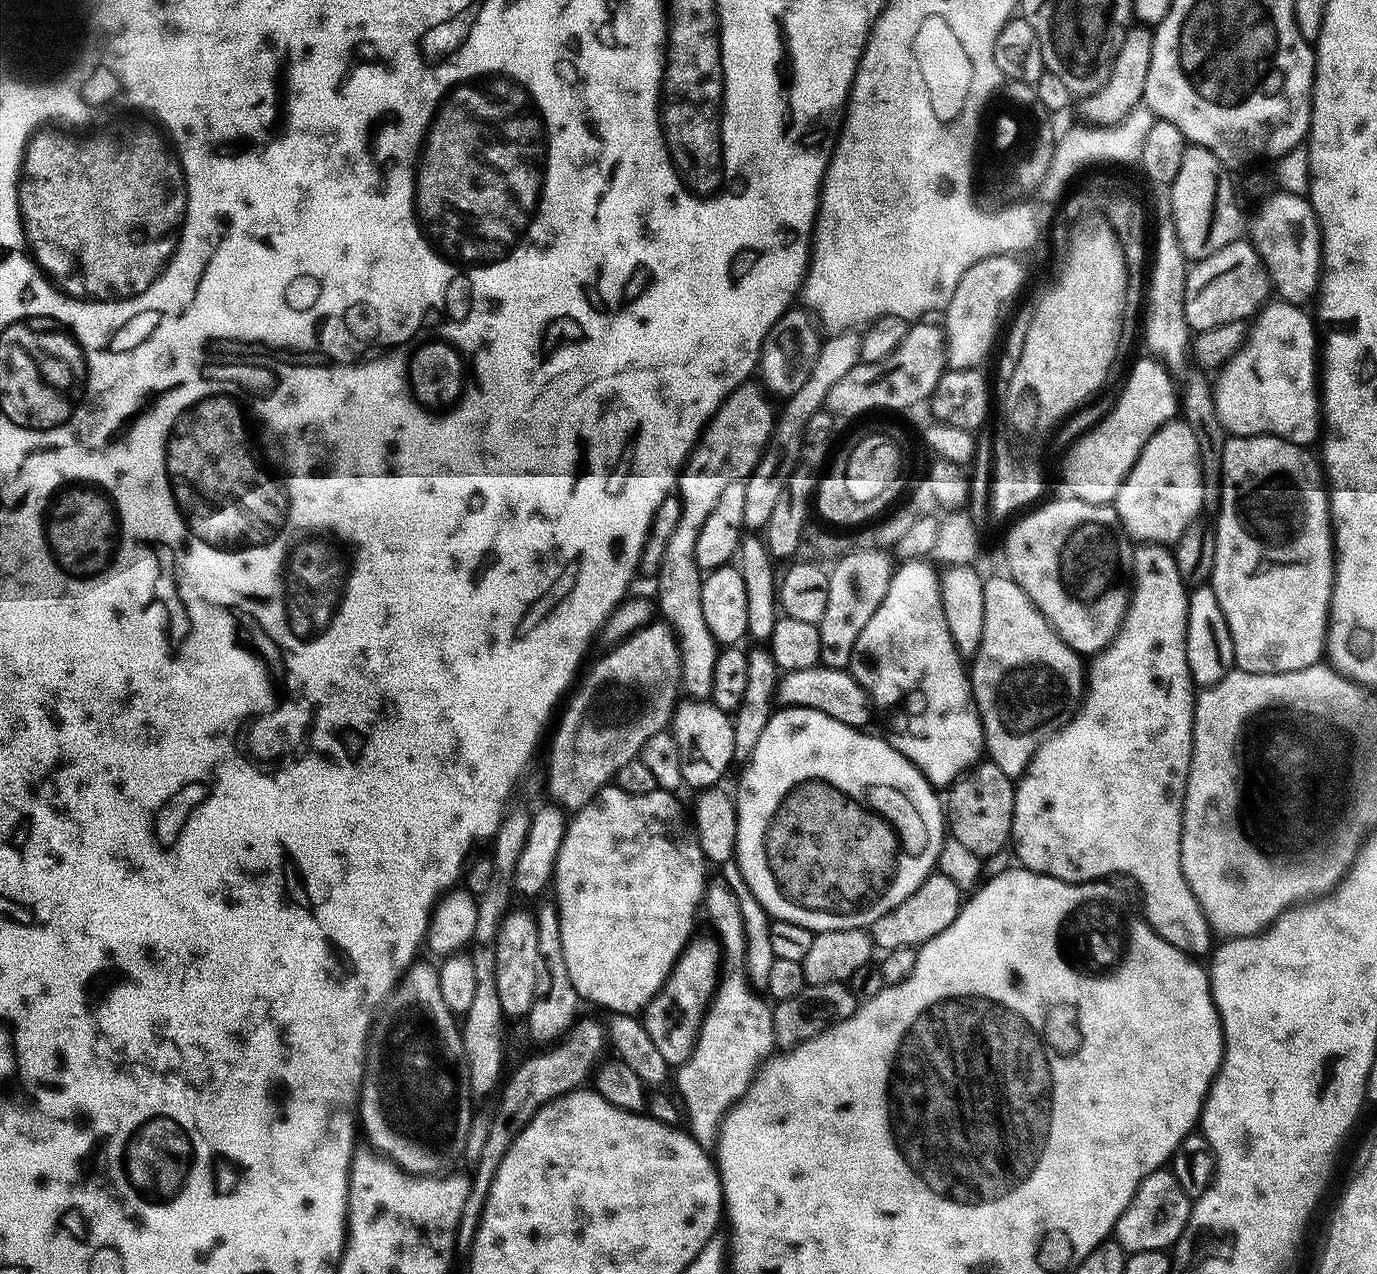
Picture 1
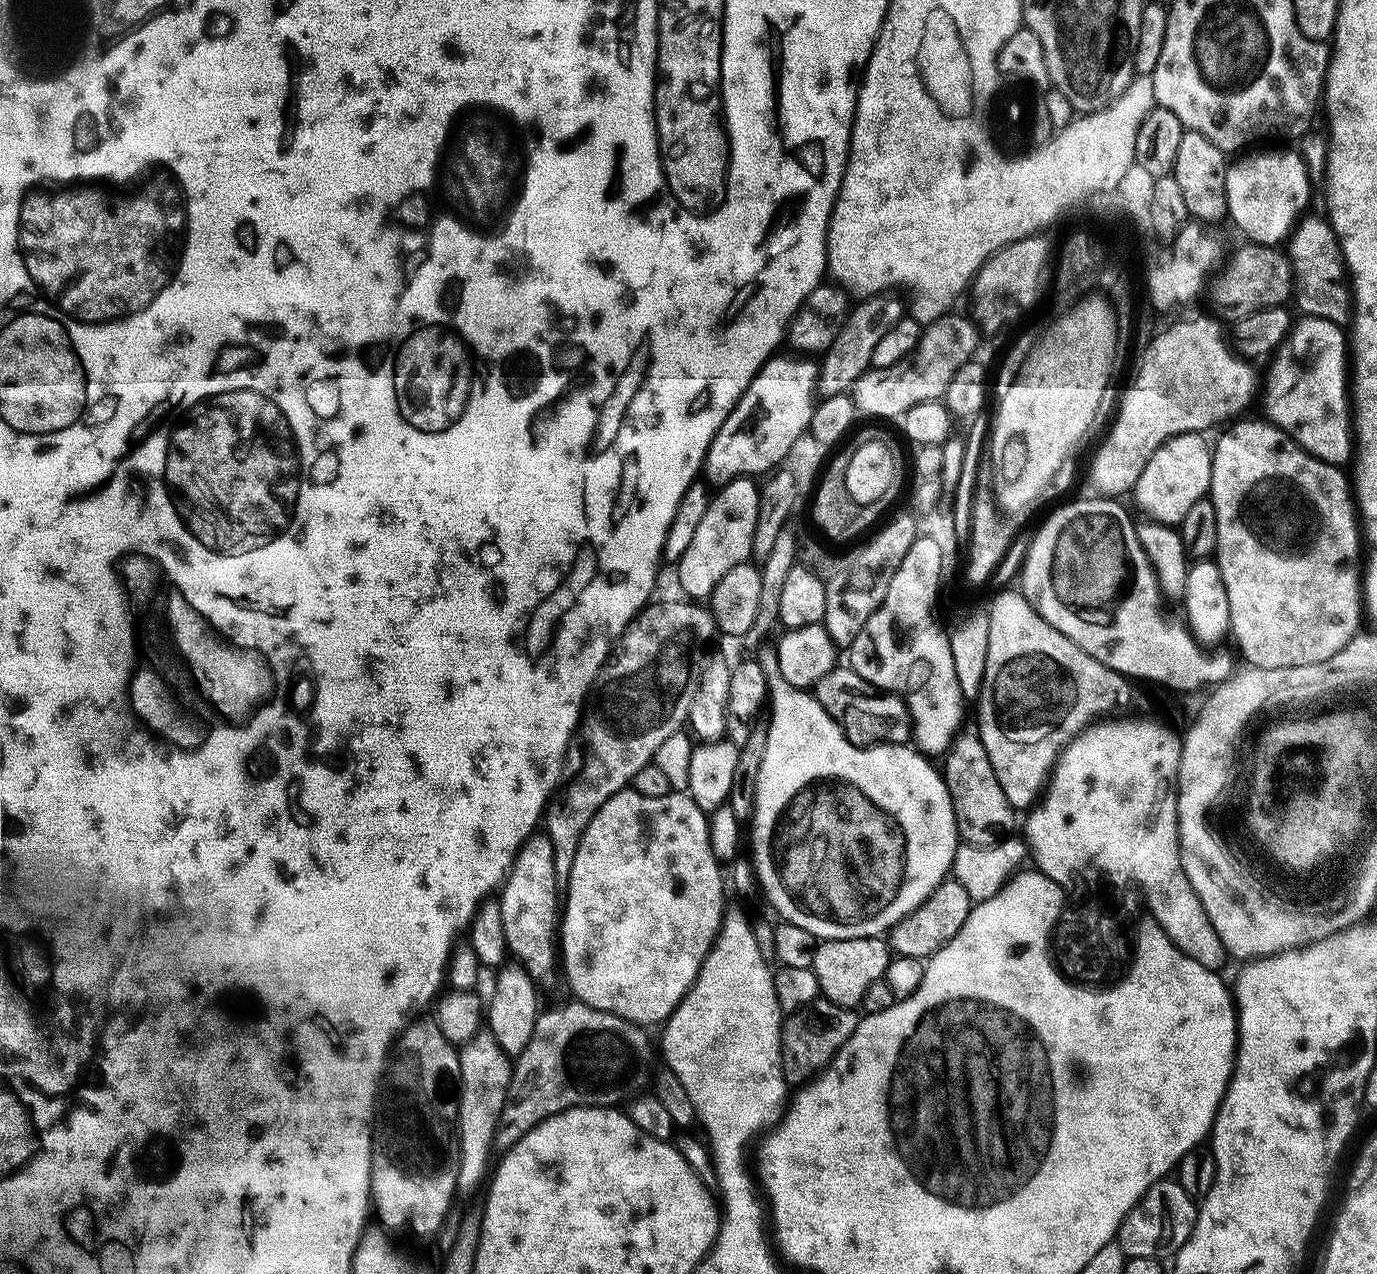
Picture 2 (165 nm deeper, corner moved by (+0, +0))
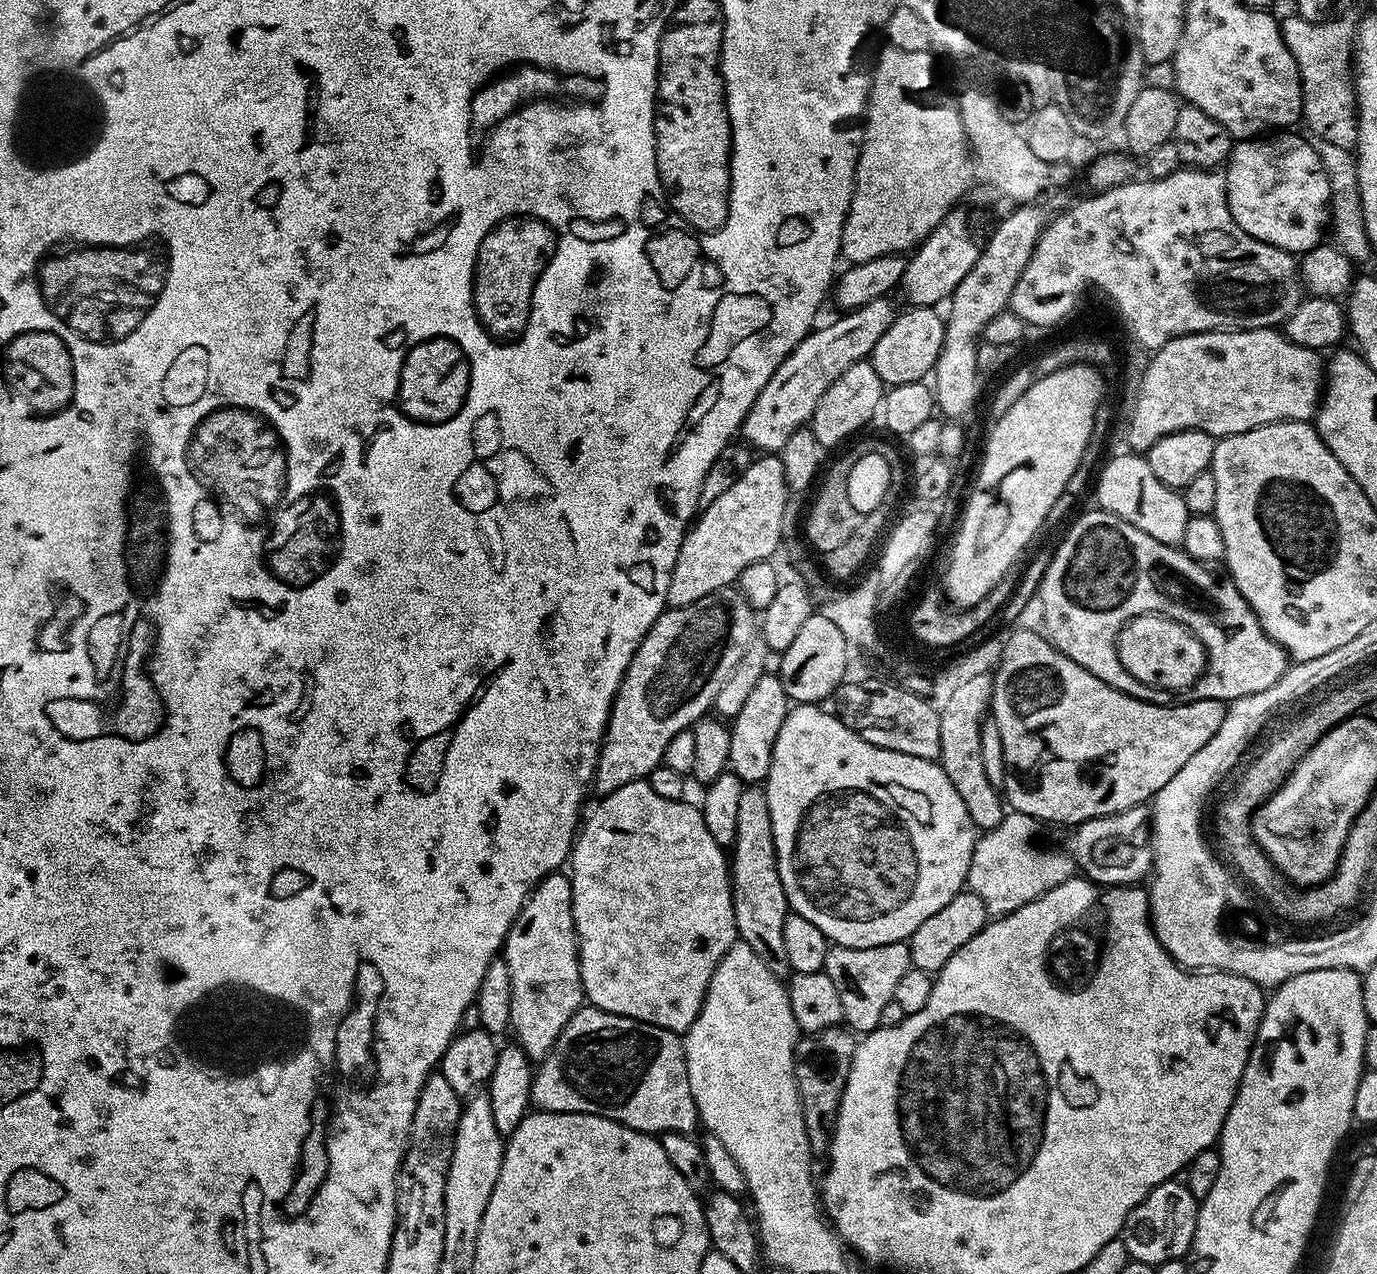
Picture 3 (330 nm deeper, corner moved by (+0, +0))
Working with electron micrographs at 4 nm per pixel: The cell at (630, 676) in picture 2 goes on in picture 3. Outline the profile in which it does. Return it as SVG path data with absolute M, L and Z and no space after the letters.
M739 587L714 590L706 598L681 608L665 607L664 613L650 626L646 638L638 646L626 674L616 691L612 713L596 760L594 788L605 797L614 790L635 780L643 780L662 763L670 738L682 730L692 728L701 716L715 705L718 689L730 678L730 670L738 666L746 646L758 636L758 616L748 605Z

